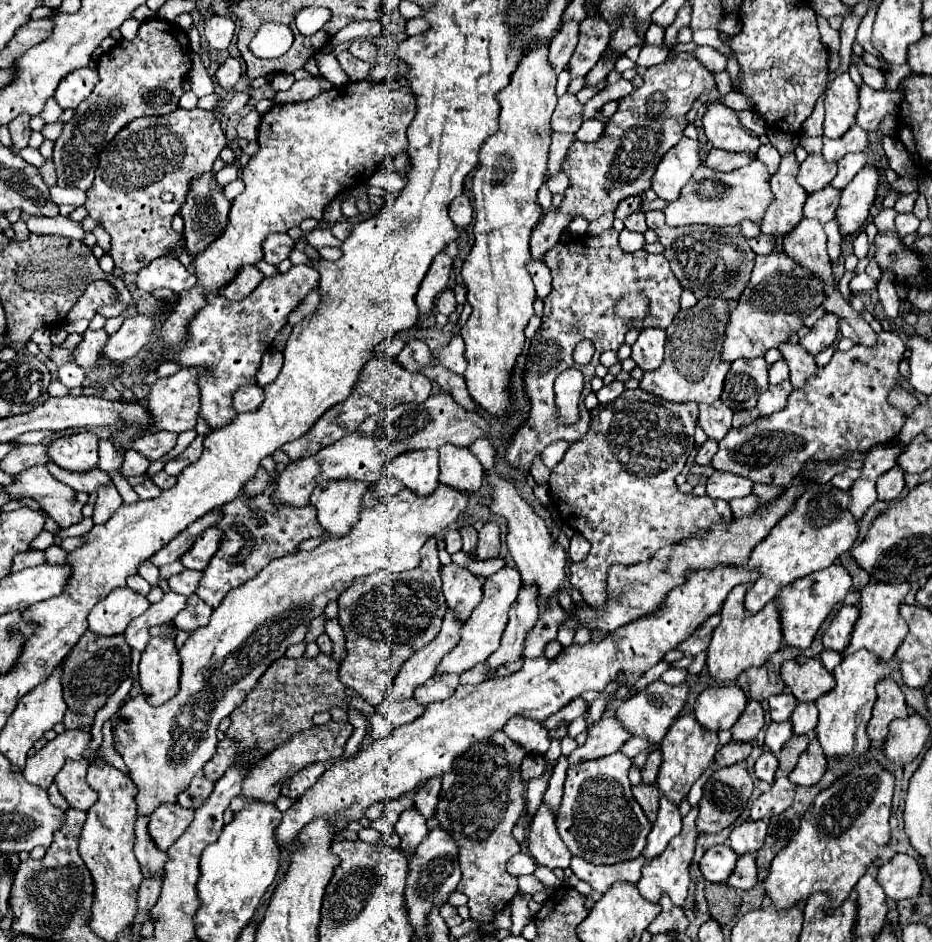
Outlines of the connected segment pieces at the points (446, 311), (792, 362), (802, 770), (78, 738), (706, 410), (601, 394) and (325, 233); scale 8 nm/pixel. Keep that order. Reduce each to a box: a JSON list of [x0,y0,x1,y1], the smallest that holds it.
[[437,289,455,315],[779,343,817,389],[789,737,827,787],[23,729,93,789],[699,401,733,441],[597,381,625,405],[305,227,343,247]]

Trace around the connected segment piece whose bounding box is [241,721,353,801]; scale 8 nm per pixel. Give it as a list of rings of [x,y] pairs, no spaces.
[[[329,721],[327,727],[313,727],[311,731],[303,731],[299,735],[295,735],[289,743],[285,743],[283,747],[277,747],[275,751],[271,751],[267,755],[267,759],[263,759],[243,781],[243,795],[249,799],[259,799],[259,801],[275,801],[281,793],[281,785],[297,771],[301,771],[303,767],[317,763],[317,761],[329,761],[329,759],[339,759],[343,755],[343,747],[347,743],[347,739],[353,733],[353,725],[351,723],[335,723]]]

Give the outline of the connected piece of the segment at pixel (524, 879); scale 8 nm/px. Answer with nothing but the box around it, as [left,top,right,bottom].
[519,875,545,895]

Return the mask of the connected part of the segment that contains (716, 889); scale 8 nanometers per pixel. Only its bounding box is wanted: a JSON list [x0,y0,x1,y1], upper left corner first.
[705,883,741,925]

